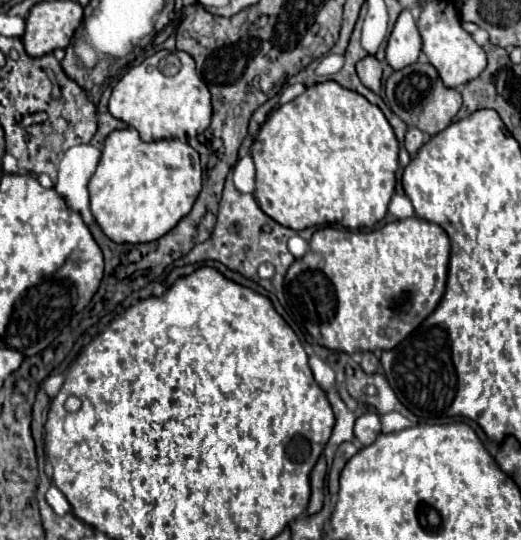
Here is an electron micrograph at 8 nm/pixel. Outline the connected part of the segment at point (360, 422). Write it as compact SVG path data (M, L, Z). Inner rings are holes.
M376 413L360 415L354 425L354 435L362 445L372 443L380 435L380 417Z

